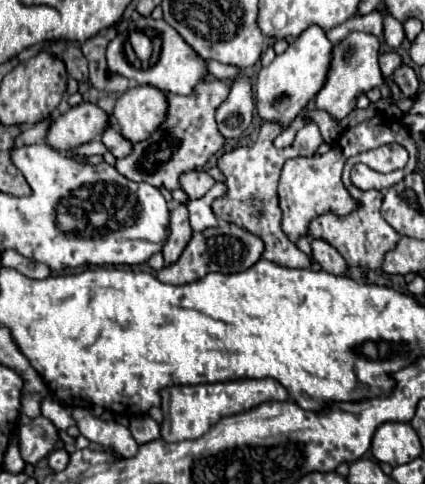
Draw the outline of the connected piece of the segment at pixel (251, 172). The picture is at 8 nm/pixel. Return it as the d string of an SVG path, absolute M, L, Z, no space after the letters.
M264 122L258 134L258 140L254 146L242 146L236 148L224 156L218 158L218 168L226 176L228 192L224 198L214 200L212 210L218 218L224 218L232 224L244 226L252 234L258 234L264 242L264 258L270 262L276 262L286 268L310 268L312 256L300 252L296 244L292 244L281 229L282 210L279 205L278 183L282 172L282 166L288 158L296 156L314 156L318 146L322 144L322 136L316 122L308 122L302 130L298 130L296 140L288 148L274 148L272 140L276 138L276 132L282 132L280 126L274 126L270 122Z

